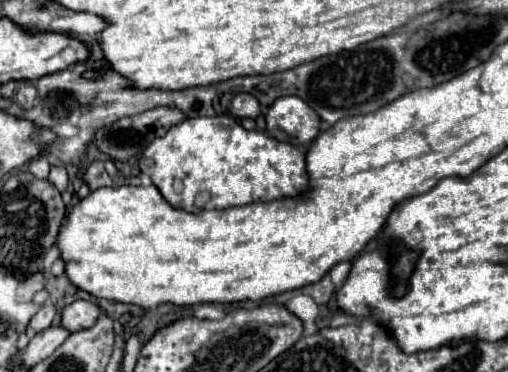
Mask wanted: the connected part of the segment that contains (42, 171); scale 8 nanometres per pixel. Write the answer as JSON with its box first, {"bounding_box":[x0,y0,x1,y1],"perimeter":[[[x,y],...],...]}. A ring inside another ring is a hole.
{"bounding_box":[29,156,49,180],"perimeter":[[[41,156],[41,158],[35,158],[31,164],[29,164],[29,172],[35,176],[35,178],[41,178],[41,180],[45,180],[47,176],[49,176],[49,162]]]}

